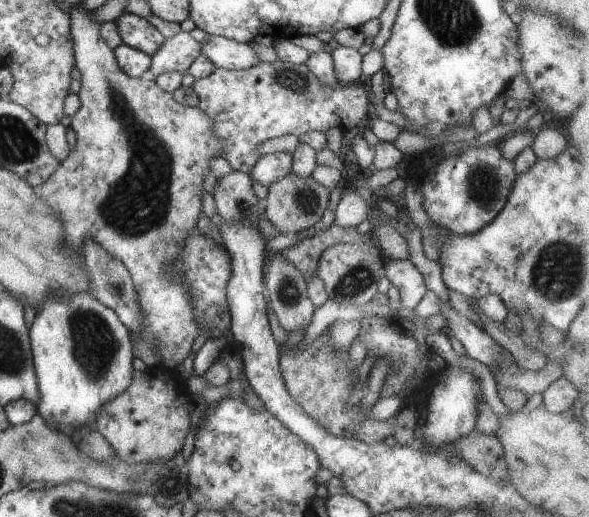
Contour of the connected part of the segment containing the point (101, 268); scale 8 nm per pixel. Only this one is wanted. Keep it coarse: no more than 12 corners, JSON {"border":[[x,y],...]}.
{"border":[[94,239],[82,252],[88,292],[140,332],[135,286],[119,258]]}

